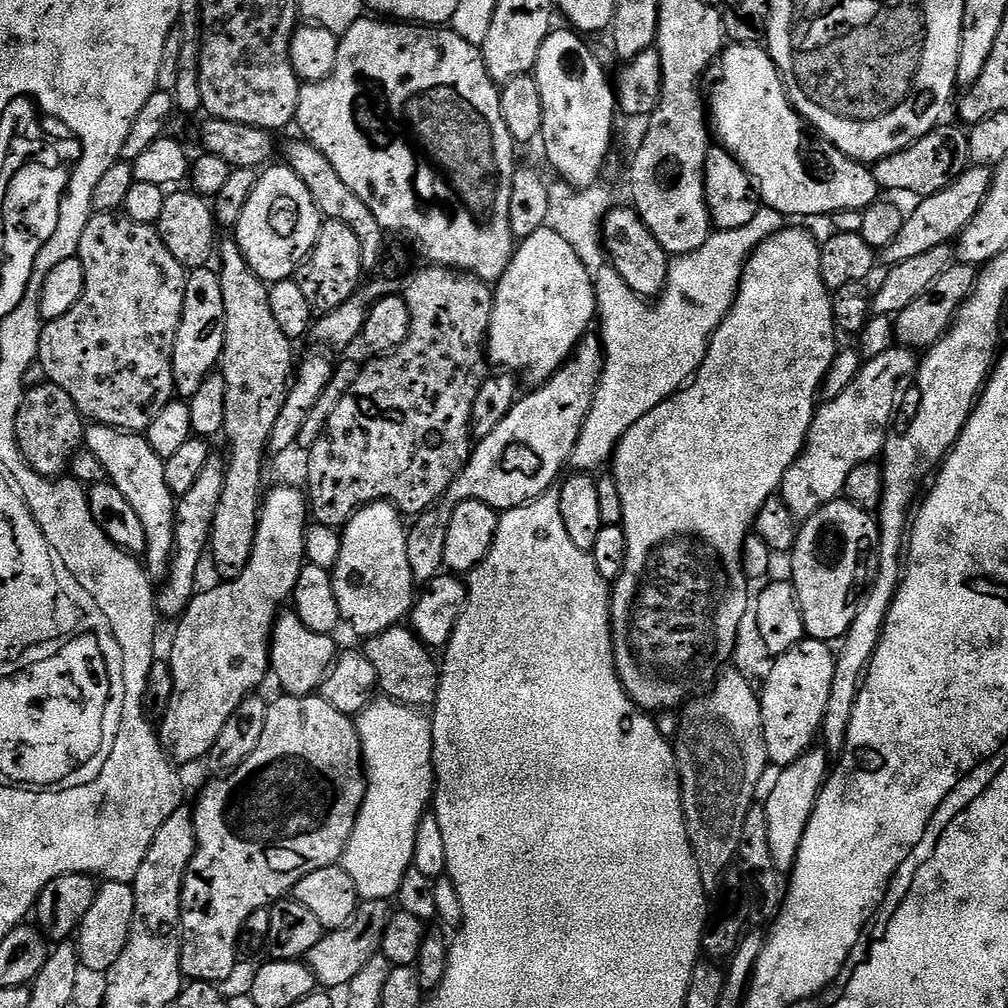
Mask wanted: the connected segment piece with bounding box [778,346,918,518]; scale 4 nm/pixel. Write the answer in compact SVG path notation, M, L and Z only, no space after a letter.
M894 346L878 358L864 360L858 378L838 394L838 398L825 400L816 409L816 416L808 431L808 440L800 457L786 470L778 489L779 499L797 518L813 516L823 504L837 499L846 486L850 470L859 464L875 461L883 453L889 435L888 423L896 408L896 391L904 379L911 377L918 360L909 349Z

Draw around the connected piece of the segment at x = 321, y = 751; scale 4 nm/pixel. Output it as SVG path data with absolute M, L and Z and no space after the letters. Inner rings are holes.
M287 694L279 697L281 700L272 700L268 706L266 714L266 730L262 730L262 738L258 738L258 746L254 750L254 754L250 754L250 758L246 758L246 762L242 762L237 768L231 772L221 775L219 778L212 778L208 785L200 792L200 797L197 798L196 804L192 808L192 817L194 818L194 830L196 831L196 852L192 856L190 866L184 875L182 882L182 898L180 899L180 971L189 981L205 980L208 984L216 984L220 980L228 980L232 976L232 971L236 968L236 960L238 961L238 945L240 943L240 931L246 922L246 918L250 918L250 914L254 914L254 910L259 908L268 908L273 902L287 897L291 893L292 887L302 878L306 878L306 874L314 874L314 870L322 870L323 868L331 868L341 863L346 846L350 842L350 834L356 825L356 819L360 813L360 807L364 801L364 790L366 787L366 773L362 767L362 757L360 754L360 739L356 733L356 726L351 716L343 716L338 710L334 710L334 706L330 706L330 702L326 702L318 694L310 696L290 696Z

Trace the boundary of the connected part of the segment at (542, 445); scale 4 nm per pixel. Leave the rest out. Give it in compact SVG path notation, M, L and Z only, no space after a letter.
M585 334L560 371L543 384L533 387L529 396L521 395L510 414L494 426L486 439L473 447L464 469L454 478L442 499L415 517L407 529L406 554L410 558L410 574L417 585L426 585L441 575L446 530L454 506L467 500L477 500L486 502L497 513L503 514L511 508L537 500L557 483L556 475L571 457L580 437L603 368L604 346L599 335Z

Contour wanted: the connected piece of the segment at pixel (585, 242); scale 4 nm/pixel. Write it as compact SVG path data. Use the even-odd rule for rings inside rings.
M552 182L548 185L550 202L546 206L546 226L554 230L554 234L566 238L574 254L586 266L586 270L592 276L592 285L598 287L602 283L605 273L613 270L611 263L606 262L606 253L602 243L602 227L604 217L613 207L612 192L603 188L603 183L597 182L588 188L571 188L563 182Z

